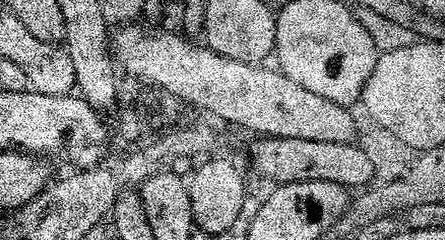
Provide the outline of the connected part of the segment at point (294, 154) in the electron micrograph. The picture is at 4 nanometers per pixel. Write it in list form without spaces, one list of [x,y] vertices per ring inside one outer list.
[[[261,138],[256,141],[257,149],[253,152],[253,164],[274,185],[298,184],[308,180],[324,179],[339,186],[363,187],[372,185],[375,169],[364,147],[352,144],[332,144],[331,142],[303,142],[299,138]]]

